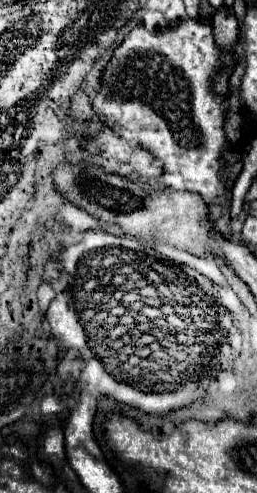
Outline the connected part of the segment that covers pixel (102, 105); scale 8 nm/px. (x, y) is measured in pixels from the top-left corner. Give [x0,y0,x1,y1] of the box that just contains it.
[93,19,229,205]

